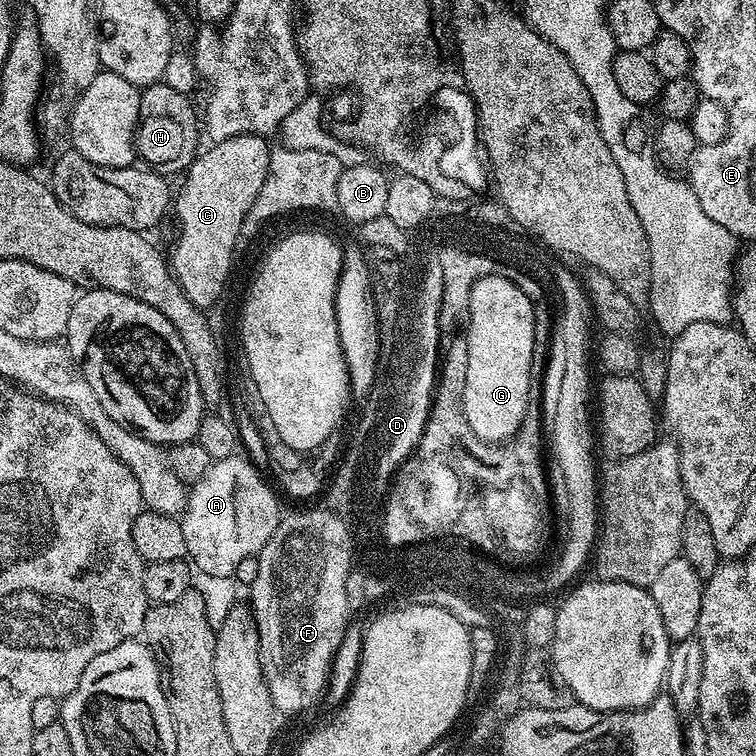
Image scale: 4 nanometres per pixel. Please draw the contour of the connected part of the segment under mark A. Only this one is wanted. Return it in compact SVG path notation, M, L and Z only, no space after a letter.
M240 454L222 458L208 467L197 484L191 485L188 504L179 517L182 535L186 538L187 559L194 565L197 573L232 576L242 558L259 557L281 519L280 504L276 501L271 486L260 477L259 470L250 461L243 460Z

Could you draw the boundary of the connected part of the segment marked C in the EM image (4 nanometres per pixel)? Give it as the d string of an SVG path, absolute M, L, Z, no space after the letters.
M253 132L228 134L225 140L217 142L213 148L205 147L193 160L192 165L183 173L184 185L180 193L174 196L174 216L180 233L176 236L176 245L170 252L170 267L180 283L180 289L194 302L194 306L205 310L224 292L224 283L232 272L232 255L236 252L236 243L242 240L240 231L242 222L254 206L254 198L262 190L262 182L266 182L266 174L270 166L273 149L268 148L269 141L263 136L256 136Z

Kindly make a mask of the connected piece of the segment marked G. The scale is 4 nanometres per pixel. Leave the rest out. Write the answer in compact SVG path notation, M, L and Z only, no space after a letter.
M479 277L474 282L469 294L469 316L466 323L466 331L468 330L468 348L466 344L466 353L462 358L462 407L464 409L464 417L466 418L466 422L470 422L470 430L474 430L474 434L478 434L478 438L482 438L487 444L500 444L501 442L511 441L519 433L521 426L524 425L524 415L528 409L528 395L530 394L530 362L531 355L534 354L535 306L532 299L528 297L527 292L523 292L514 282L508 281L504 277Z

